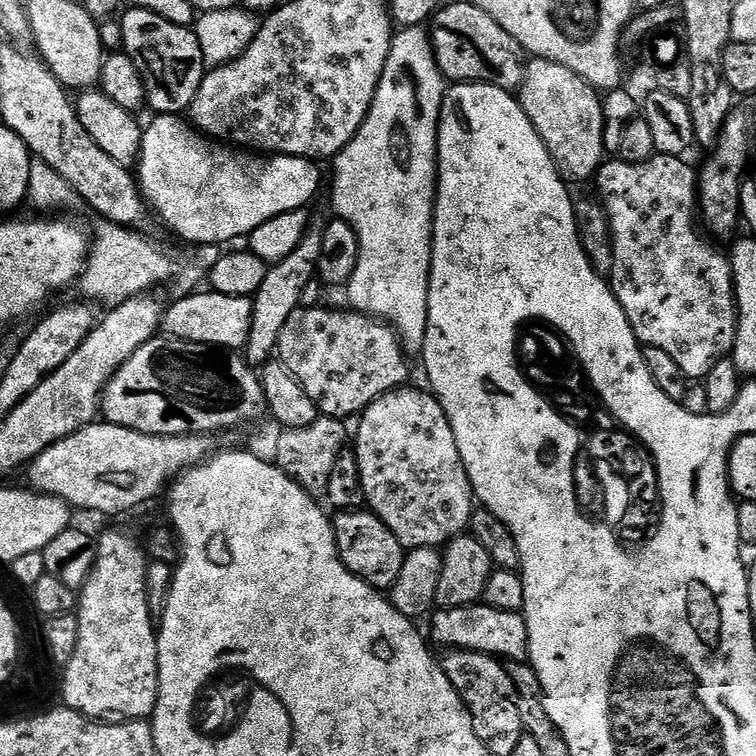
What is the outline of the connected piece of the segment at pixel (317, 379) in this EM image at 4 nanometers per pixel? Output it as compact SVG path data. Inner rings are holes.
M301 306L294 310L294 314L290 314L290 318L286 318L286 326L282 326L278 349L279 363L288 368L292 377L302 386L302 390L310 394L317 413L321 416L355 417L370 407L379 396L395 392L409 383L410 360L393 326L382 319L355 310L347 311L331 312L328 308Z

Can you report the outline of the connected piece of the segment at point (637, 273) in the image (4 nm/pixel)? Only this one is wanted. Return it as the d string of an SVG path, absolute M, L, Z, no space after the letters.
M657 154L641 164L631 164L619 158L609 159L601 164L596 172L594 183L600 187L599 199L602 201L603 210L608 216L609 230L612 232L613 248L613 270L610 275L612 292L618 298L630 326L634 330L636 339L640 341L644 348L657 348L666 350L674 362L678 362L678 370L689 381L703 381L714 370L714 366L720 360L725 359L731 353L732 347L736 344L736 326L738 317L736 315L736 287L732 281L732 261L727 255L724 256L711 244L711 239L703 240L700 232L696 229L698 224L698 172L695 167L691 168L687 164L687 159L679 156L666 156Z

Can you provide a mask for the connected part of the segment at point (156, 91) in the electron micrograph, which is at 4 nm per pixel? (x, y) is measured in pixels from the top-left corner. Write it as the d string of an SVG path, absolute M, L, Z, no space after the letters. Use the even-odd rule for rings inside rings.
M128 8L125 16L119 17L122 28L123 51L140 68L144 78L144 90L146 104L156 114L184 114L192 107L194 94L198 94L198 86L204 81L206 65L202 46L198 42L195 31L192 28L183 28L174 22L166 22L166 18L158 18L158 14L150 14L150 10L141 8Z

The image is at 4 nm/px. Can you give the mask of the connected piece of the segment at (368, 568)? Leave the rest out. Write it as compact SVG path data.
M371 510L337 511L332 520L332 529L336 535L336 549L340 560L353 574L362 578L372 588L390 590L394 582L398 580L398 570L402 570L402 562L406 555L406 549L400 545L398 538L388 529Z

